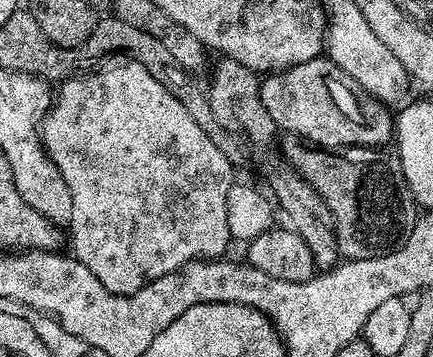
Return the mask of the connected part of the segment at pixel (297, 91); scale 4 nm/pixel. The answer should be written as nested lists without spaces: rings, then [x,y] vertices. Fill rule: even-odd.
[[[316,58],[309,62],[301,62],[285,72],[264,75],[259,85],[259,93],[276,129],[286,130],[308,145],[324,150],[346,150],[352,146],[387,146],[392,143],[395,120],[387,113],[390,111],[378,100],[373,100],[360,91],[351,77],[346,76],[329,58]]]

